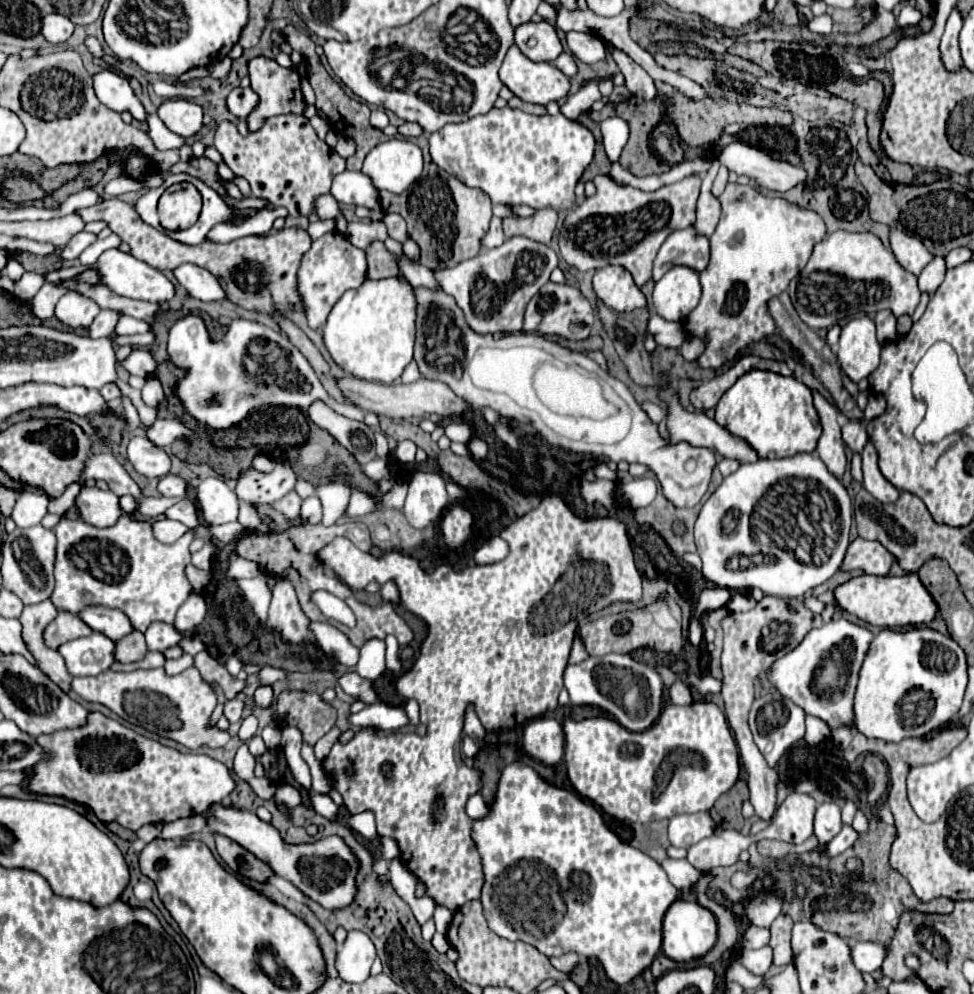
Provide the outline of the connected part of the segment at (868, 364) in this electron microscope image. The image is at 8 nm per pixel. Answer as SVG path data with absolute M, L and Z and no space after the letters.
M869 316L853 318L841 330L837 360L841 370L859 382L867 378L880 364L882 346L875 338L875 322Z

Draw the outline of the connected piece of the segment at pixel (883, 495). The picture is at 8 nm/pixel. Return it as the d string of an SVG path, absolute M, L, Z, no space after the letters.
M867 442L865 450L863 450L863 486L879 500L879 502L895 502L899 498L899 490L885 480L885 476L881 474L879 466L877 466L877 450L871 442Z

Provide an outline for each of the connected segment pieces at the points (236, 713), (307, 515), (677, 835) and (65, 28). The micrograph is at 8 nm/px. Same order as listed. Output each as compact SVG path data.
M227 700L223 706L223 716L229 722L239 722L243 716L243 702L241 700Z
M309 496L301 506L301 522L319 524L321 522L321 502L317 496Z
M709 812L675 814L669 820L669 842L677 848L691 848L699 840L715 832L715 822Z
M47 14L47 16L43 18L43 28L41 28L41 32L43 32L43 36L47 38L47 42L51 42L51 44L61 44L61 42L65 42L67 38L71 38L73 28L75 28L75 24L69 22L69 18L65 18L65 16L61 16L61 14Z

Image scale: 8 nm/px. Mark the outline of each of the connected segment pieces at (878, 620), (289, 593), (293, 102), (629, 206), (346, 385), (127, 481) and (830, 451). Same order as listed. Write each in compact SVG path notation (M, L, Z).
M917 574L907 576L855 576L833 590L835 604L859 620L879 626L879 628L903 628L913 624L929 624L937 616L937 606L925 586L919 582Z
M279 578L273 590L266 627L277 630L285 642L317 646L309 624L311 620L301 610L293 584L287 578Z
M255 56L249 60L249 78L251 78L251 88L259 94L259 106L249 114L249 130L259 130L263 124L263 118L271 118L277 114L301 114L305 108L305 100L299 88L299 74L293 68L283 68L279 66L273 58L265 56Z
M595 176L595 196L575 206L559 230L559 250L567 266L581 272L599 270L609 264L627 268L641 288L651 280L653 260L663 240L673 232L695 224L695 204L699 198L699 176L687 176L655 192L643 192L633 186L617 184L611 176Z
M337 378L337 386L345 398L345 402L359 406L365 412L375 412L381 416L389 416L389 418L423 418L427 414L439 414L439 416L451 416L451 414L461 414L471 410L461 398L457 398L453 394L453 390L449 386L445 386L443 382L435 382L435 380L427 380L427 378L419 378L413 384L377 384L377 382L367 382L367 380L359 380L359 378Z
M93 454L89 458L83 474L85 474L85 478L105 480L109 484L109 490L113 490L117 496L131 494L135 500L143 498L143 492L137 486L137 482L125 472L125 468L117 462L117 458L113 454L99 454L99 456Z
M813 390L813 402L815 408L819 412L821 418L821 426L823 426L823 434L817 442L817 454L819 458L825 462L825 466L837 476L841 478L845 472L845 442L841 438L841 426L839 426L839 410L827 402L817 390Z

